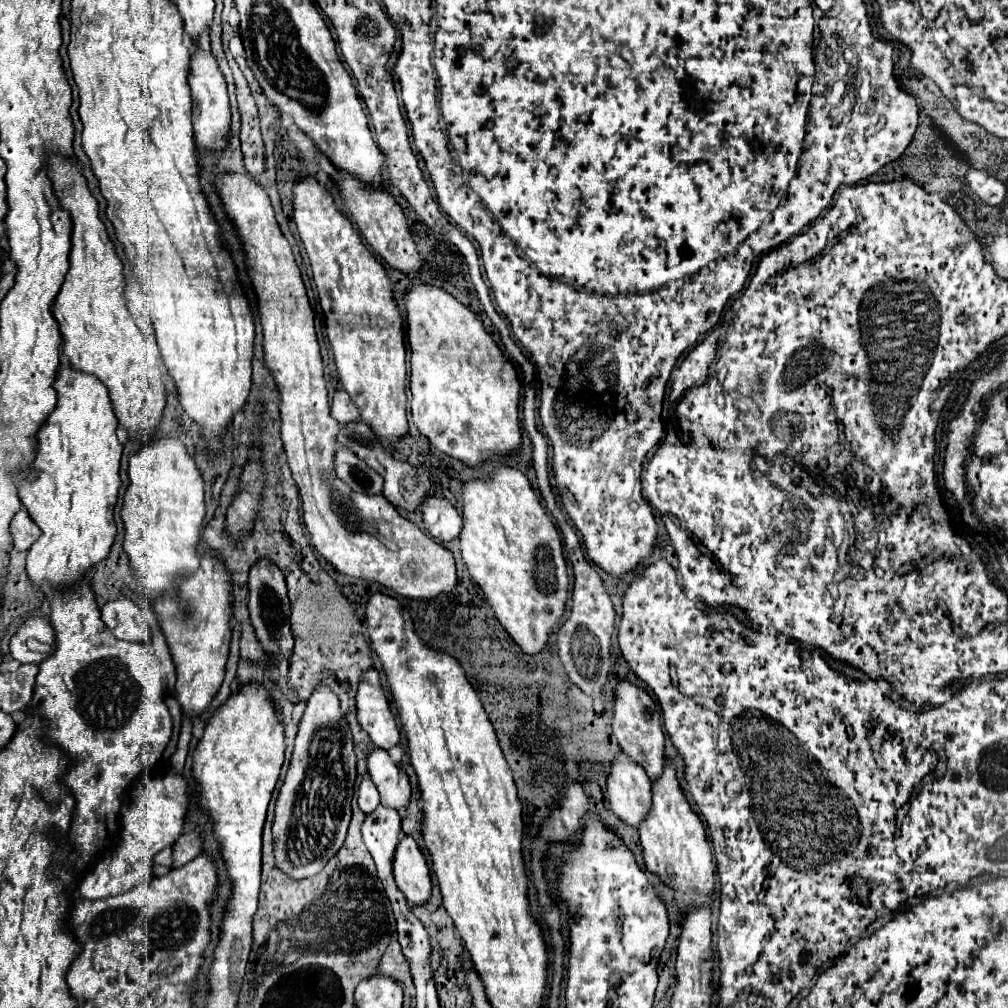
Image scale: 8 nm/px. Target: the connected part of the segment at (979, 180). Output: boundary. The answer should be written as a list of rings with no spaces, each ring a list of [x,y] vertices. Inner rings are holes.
[[[969,168],[965,178],[967,178],[969,188],[971,188],[985,204],[991,204],[991,206],[1003,204],[1003,198],[1005,198],[1005,194],[1007,194],[1007,188],[1005,188],[1003,182],[999,182],[997,178],[993,178],[987,170]]]

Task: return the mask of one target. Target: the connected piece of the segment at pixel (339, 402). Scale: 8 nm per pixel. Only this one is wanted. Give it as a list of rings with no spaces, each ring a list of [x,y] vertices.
[[[335,390],[333,404],[331,404],[331,416],[339,424],[347,424],[347,422],[353,422],[359,418],[359,410],[355,408],[353,400],[349,398],[349,394],[345,390]]]

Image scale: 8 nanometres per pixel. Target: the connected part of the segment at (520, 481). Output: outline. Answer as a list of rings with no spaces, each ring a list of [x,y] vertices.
[[[497,466],[489,478],[463,484],[461,554],[473,580],[485,592],[501,626],[527,654],[547,646],[549,634],[565,612],[567,564],[561,538],[535,496],[527,476],[511,466]]]

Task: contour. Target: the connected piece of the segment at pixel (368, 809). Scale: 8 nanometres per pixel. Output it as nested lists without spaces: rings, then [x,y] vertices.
[[[363,778],[361,786],[359,786],[359,808],[365,814],[371,814],[377,806],[379,806],[379,792],[371,778]]]

